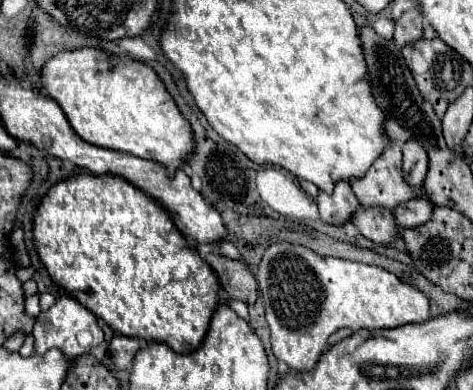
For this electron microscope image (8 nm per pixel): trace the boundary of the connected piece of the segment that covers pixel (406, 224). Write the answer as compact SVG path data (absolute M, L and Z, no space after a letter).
M416 198L414 202L404 202L402 206L398 206L398 210L394 210L394 214L402 228L414 228L414 226L420 226L430 220L434 206L436 204L428 198Z

